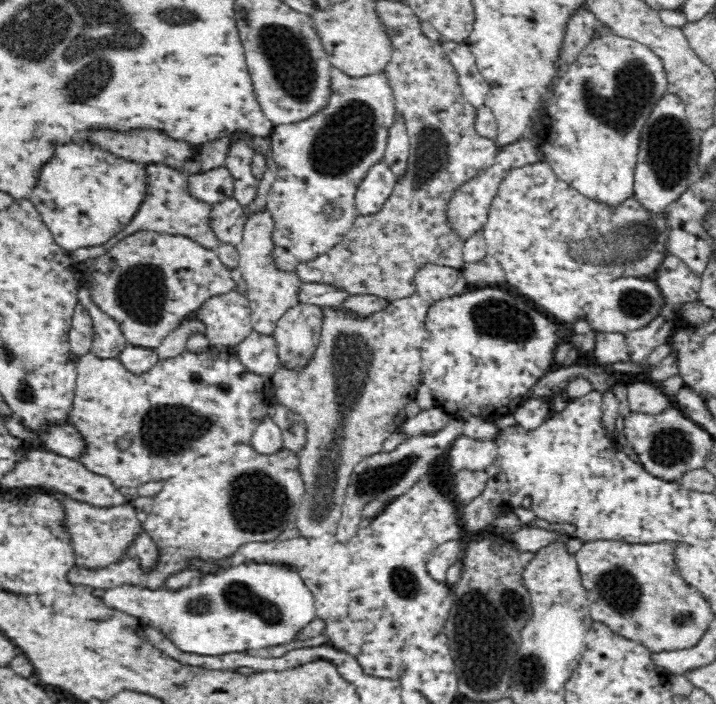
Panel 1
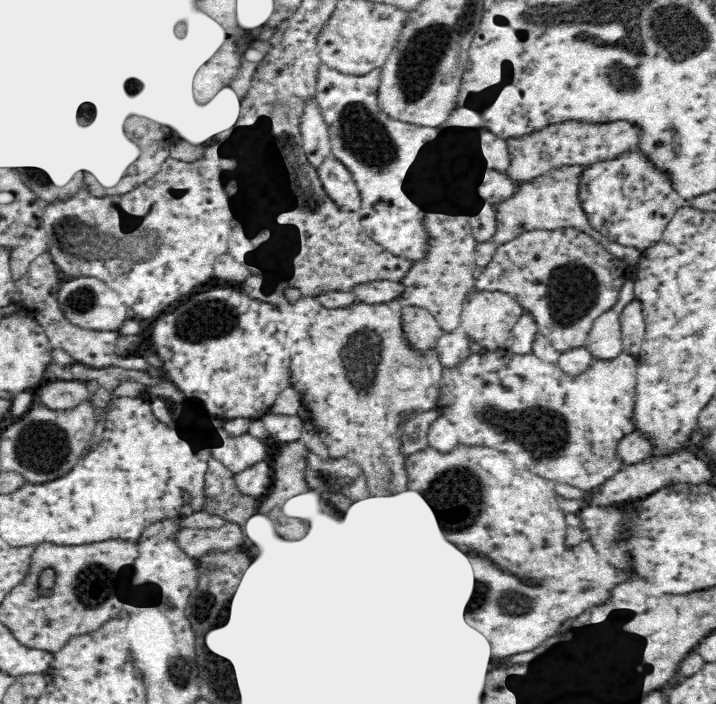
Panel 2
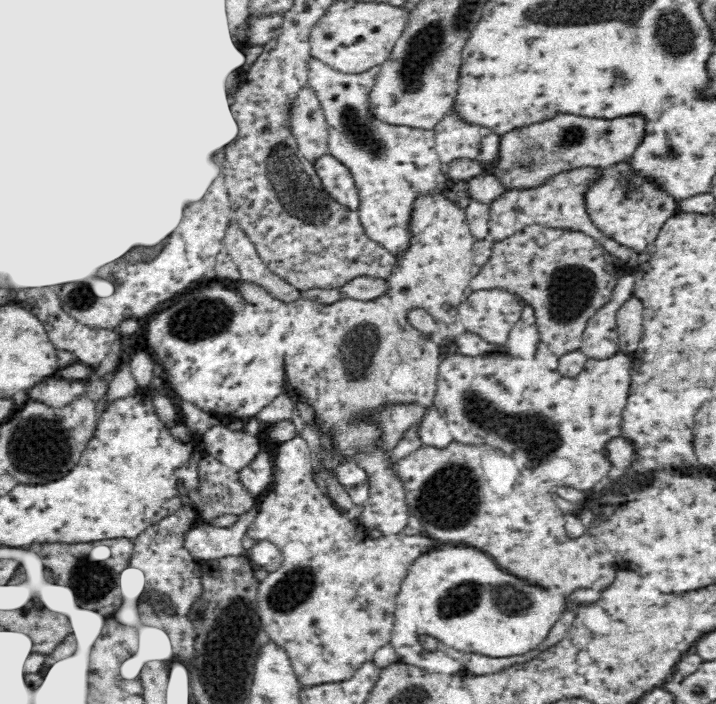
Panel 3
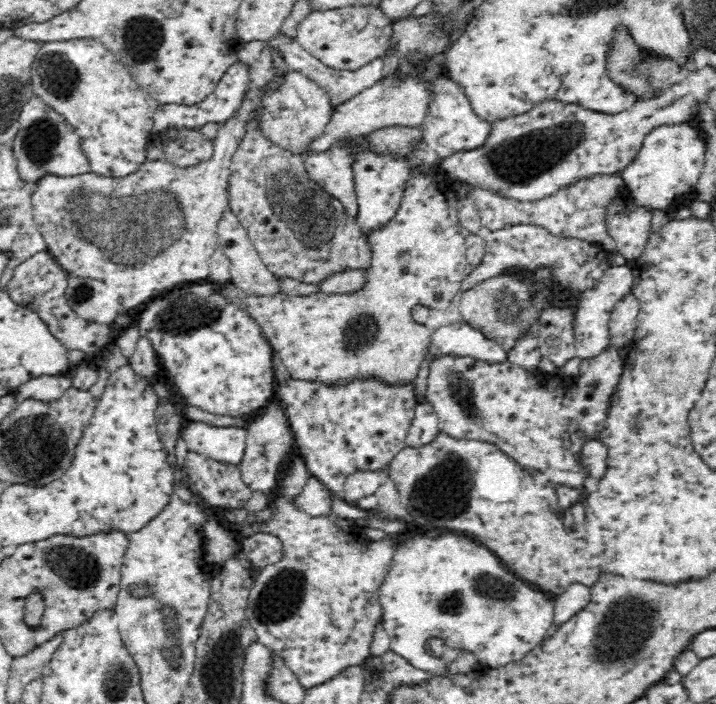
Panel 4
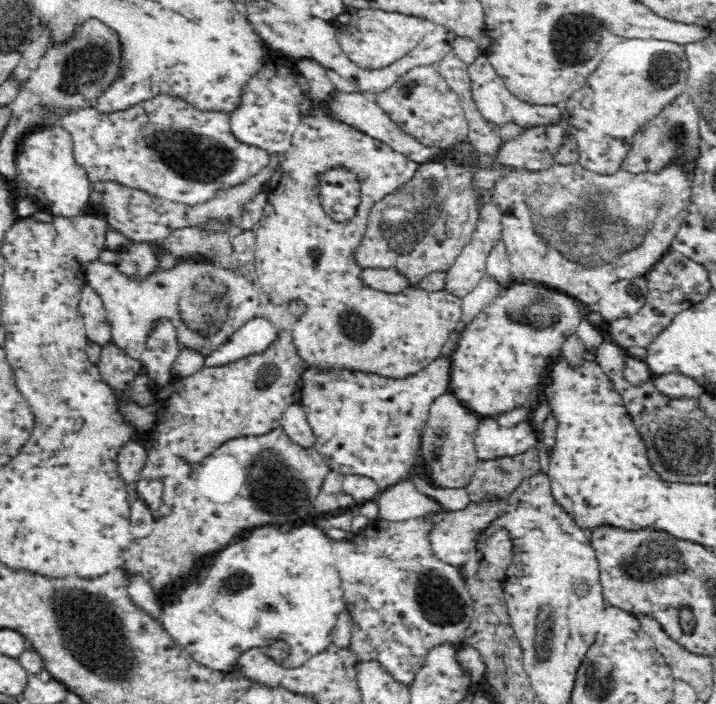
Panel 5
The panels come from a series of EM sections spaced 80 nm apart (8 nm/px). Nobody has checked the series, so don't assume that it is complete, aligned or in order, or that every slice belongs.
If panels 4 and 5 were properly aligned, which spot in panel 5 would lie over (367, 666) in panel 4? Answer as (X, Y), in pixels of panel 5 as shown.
(348, 666)

